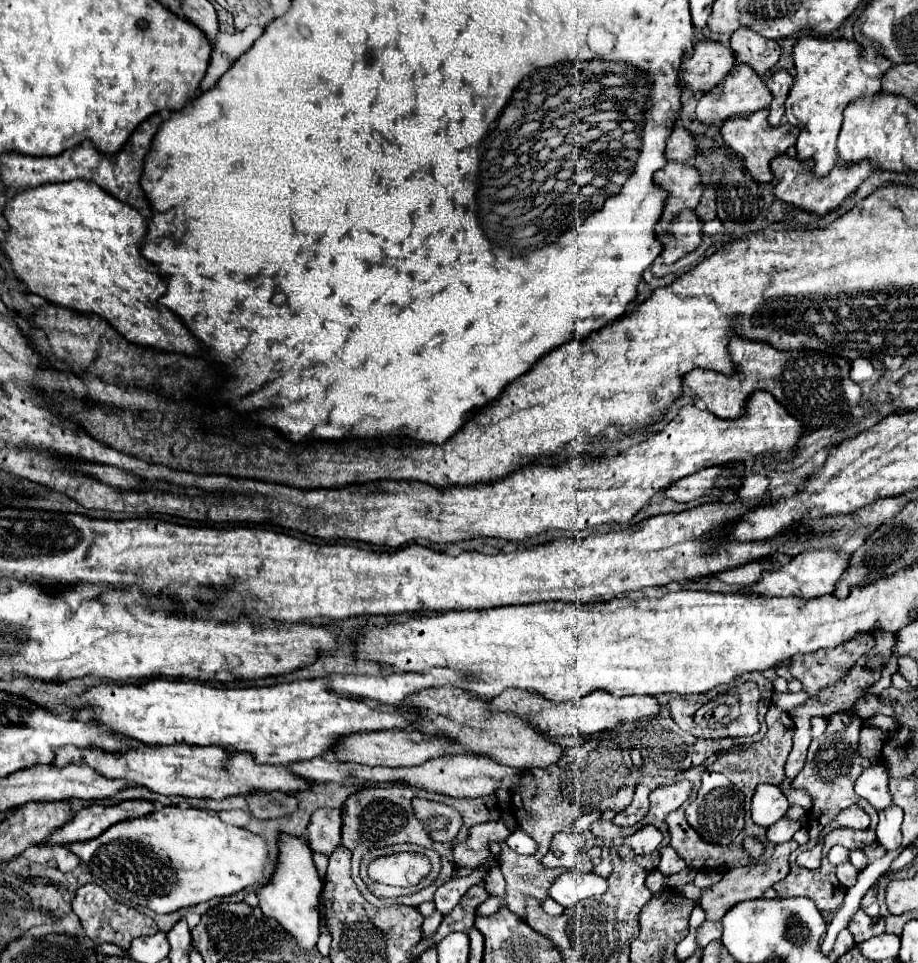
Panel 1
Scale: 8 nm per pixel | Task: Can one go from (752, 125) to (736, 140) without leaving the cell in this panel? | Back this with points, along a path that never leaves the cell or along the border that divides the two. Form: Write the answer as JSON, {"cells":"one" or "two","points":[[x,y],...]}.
{"cells":"one","points":[[743,132]]}

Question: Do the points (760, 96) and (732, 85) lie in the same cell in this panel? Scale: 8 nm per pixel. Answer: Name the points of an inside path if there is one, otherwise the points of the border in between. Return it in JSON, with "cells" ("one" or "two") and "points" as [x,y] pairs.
{"cells":"one","points":[[747,95]]}

